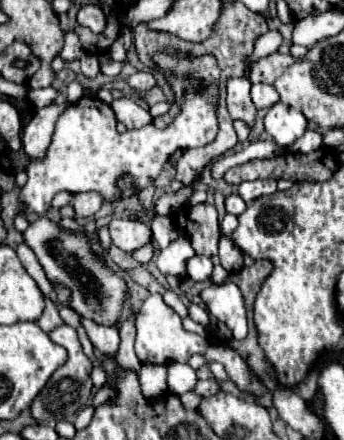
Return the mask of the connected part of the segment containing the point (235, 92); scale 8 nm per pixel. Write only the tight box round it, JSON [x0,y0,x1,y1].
[226,78,256,130]

